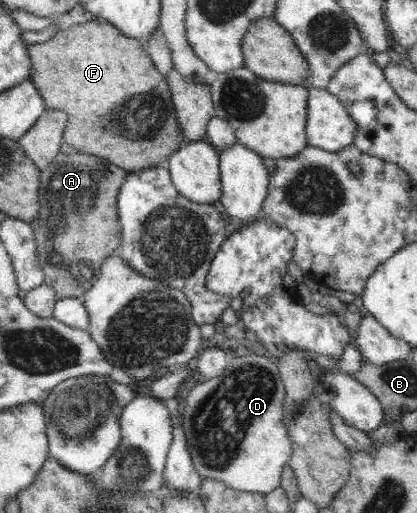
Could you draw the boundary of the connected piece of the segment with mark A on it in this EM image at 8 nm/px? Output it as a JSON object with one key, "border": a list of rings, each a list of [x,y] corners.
{"border":[[[64,143],[64,149],[62,153],[58,152],[56,159],[48,167],[41,170],[41,211],[38,221],[34,220],[30,223],[33,226],[34,235],[37,239],[37,249],[39,260],[41,261],[42,269],[45,271],[45,283],[55,289],[56,297],[59,300],[66,298],[80,298],[83,299],[86,292],[94,285],[94,282],[101,276],[103,261],[107,260],[110,256],[118,253],[120,245],[122,243],[122,230],[121,221],[119,220],[119,193],[121,192],[122,185],[127,180],[128,171],[118,167],[118,165],[112,165],[110,161],[106,159],[100,159],[100,157],[94,157],[94,155],[88,155],[88,153],[80,153],[80,151],[74,151],[72,146]]]}

